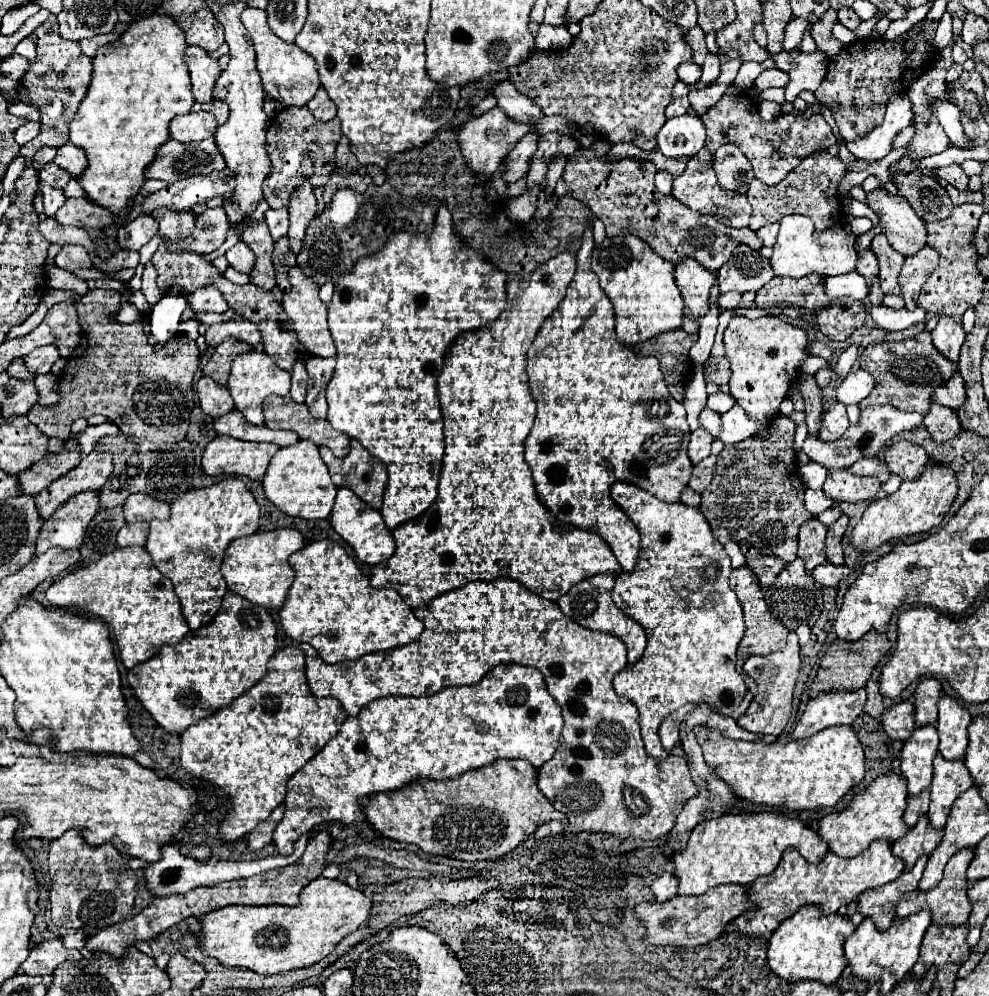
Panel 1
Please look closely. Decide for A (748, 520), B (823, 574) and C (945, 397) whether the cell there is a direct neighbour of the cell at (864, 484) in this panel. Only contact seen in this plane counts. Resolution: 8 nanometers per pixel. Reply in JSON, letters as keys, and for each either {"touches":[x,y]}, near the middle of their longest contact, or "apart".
{"A":"apart","B":"apart","C":"apart"}

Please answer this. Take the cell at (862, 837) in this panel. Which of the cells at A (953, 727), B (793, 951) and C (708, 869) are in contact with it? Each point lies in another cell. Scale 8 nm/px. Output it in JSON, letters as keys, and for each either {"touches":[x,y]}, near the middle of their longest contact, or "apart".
{"A":"apart","B":"apart","C":{"touches":[822,838]}}

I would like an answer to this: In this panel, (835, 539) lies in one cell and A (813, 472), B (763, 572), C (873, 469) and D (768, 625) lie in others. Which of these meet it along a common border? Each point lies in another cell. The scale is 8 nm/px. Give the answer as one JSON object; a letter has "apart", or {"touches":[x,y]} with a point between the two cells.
{"A":"apart","B":"apart","C":"apart","D":"apart"}

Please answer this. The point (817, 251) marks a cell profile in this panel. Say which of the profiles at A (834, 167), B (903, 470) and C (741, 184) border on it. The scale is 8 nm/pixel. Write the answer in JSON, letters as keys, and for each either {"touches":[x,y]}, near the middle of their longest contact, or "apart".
{"A":{"touches":[811,221]},"B":"apart","C":"apart"}

